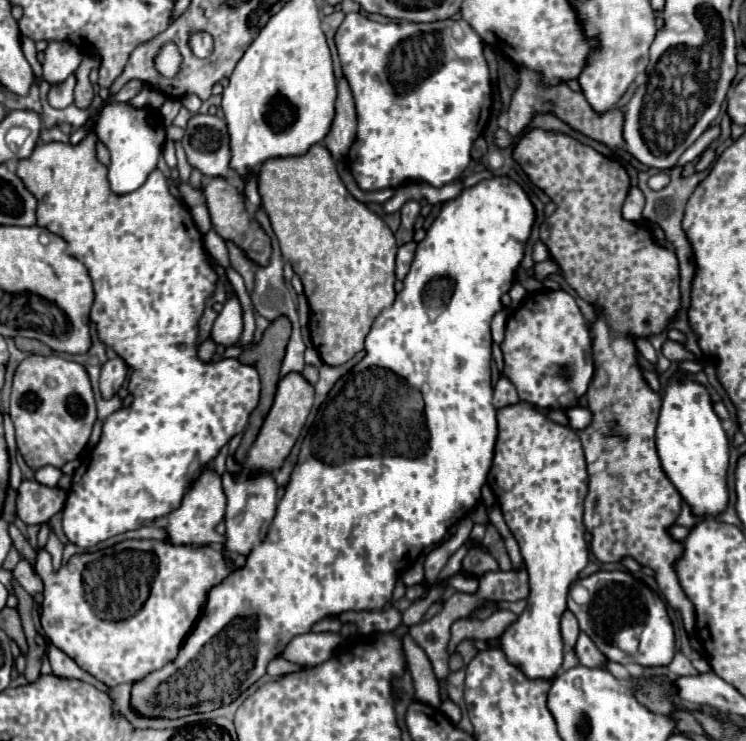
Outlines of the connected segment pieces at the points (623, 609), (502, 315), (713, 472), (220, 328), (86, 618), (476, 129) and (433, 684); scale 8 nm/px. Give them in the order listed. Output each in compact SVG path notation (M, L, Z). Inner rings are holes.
M596 572L588 578L578 580L588 592L590 592L590 602L588 604L576 604L572 598L568 598L568 610L576 616L580 630L590 636L590 640L596 644L596 648L612 662L628 664L636 662L640 666L668 666L670 660L674 658L676 646L674 646L674 630L666 612L664 602L660 600L658 594L654 594L646 584L636 580L630 572ZM628 626L640 626L640 646L638 654L630 656L622 652L614 644L614 636ZM640 660L640 662L638 662Z
M502 308L502 310L492 318L492 340L494 340L496 344L500 344L502 338L504 338L506 318L508 318L508 310L506 310L506 308Z
M676 374L670 378L664 396L662 396L662 410L658 418L656 428L656 448L660 456L660 464L664 474L670 478L674 488L680 492L682 500L690 506L694 516L718 516L728 506L728 460L730 460L730 448L726 432L720 424L720 418L712 410L712 400L704 386L692 382L690 378L684 378L682 374Z
M234 296L224 304L222 312L218 314L218 318L212 326L210 338L216 344L232 346L240 340L240 334L242 334L242 308L240 308L238 298Z
M124 540L98 552L76 554L58 572L52 572L46 550L38 552L36 570L44 582L40 624L50 642L68 654L84 672L108 688L134 682L172 662L186 634L196 624L212 586L226 578L222 552L210 546L170 546L164 540Z
M352 12L346 14L344 22L336 30L338 56L354 96L358 116L358 134L348 154L348 166L364 192L398 188L406 180L422 180L434 188L442 188L458 180L466 170L470 148L486 128L493 94L482 38L464 24L464 40L454 40L450 26L452 20L432 24L380 24Z
M410 634L404 636L404 652L406 652L406 658L408 658L408 670L412 674L418 700L438 708L440 706L438 678L434 676L432 664L428 660L426 652L412 640Z

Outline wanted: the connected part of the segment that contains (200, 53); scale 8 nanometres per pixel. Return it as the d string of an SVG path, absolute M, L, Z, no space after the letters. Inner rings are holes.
M192 32L190 34L190 48L198 58L208 58L212 54L212 36L208 32Z

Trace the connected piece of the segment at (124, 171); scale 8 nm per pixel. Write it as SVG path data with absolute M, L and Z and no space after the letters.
M108 100L102 104L96 122L90 128L96 132L98 140L108 146L112 162L108 168L108 180L116 194L134 192L144 184L148 174L156 168L166 140L166 128L162 124L162 114L156 108L136 108L128 102Z

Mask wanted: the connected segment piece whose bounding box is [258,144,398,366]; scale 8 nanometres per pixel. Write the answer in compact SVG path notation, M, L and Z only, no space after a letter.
M314 144L302 156L266 160L260 166L258 190L270 216L274 234L278 236L282 256L292 264L292 270L302 280L310 306L308 328L314 348L328 366L340 366L352 360L360 350L364 350L364 338L370 332L374 318L396 298L394 260L398 246L392 230L378 214L374 214L366 204L358 202L346 190L330 152L322 144Z

